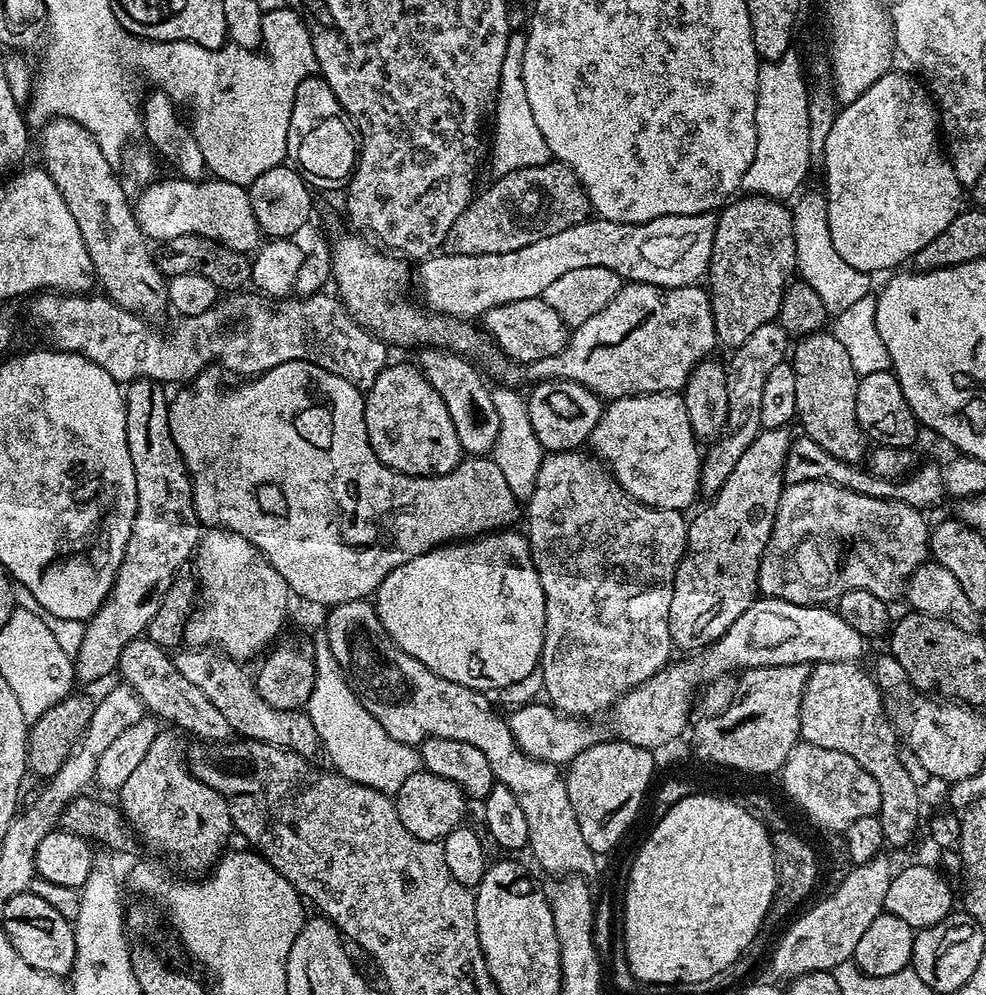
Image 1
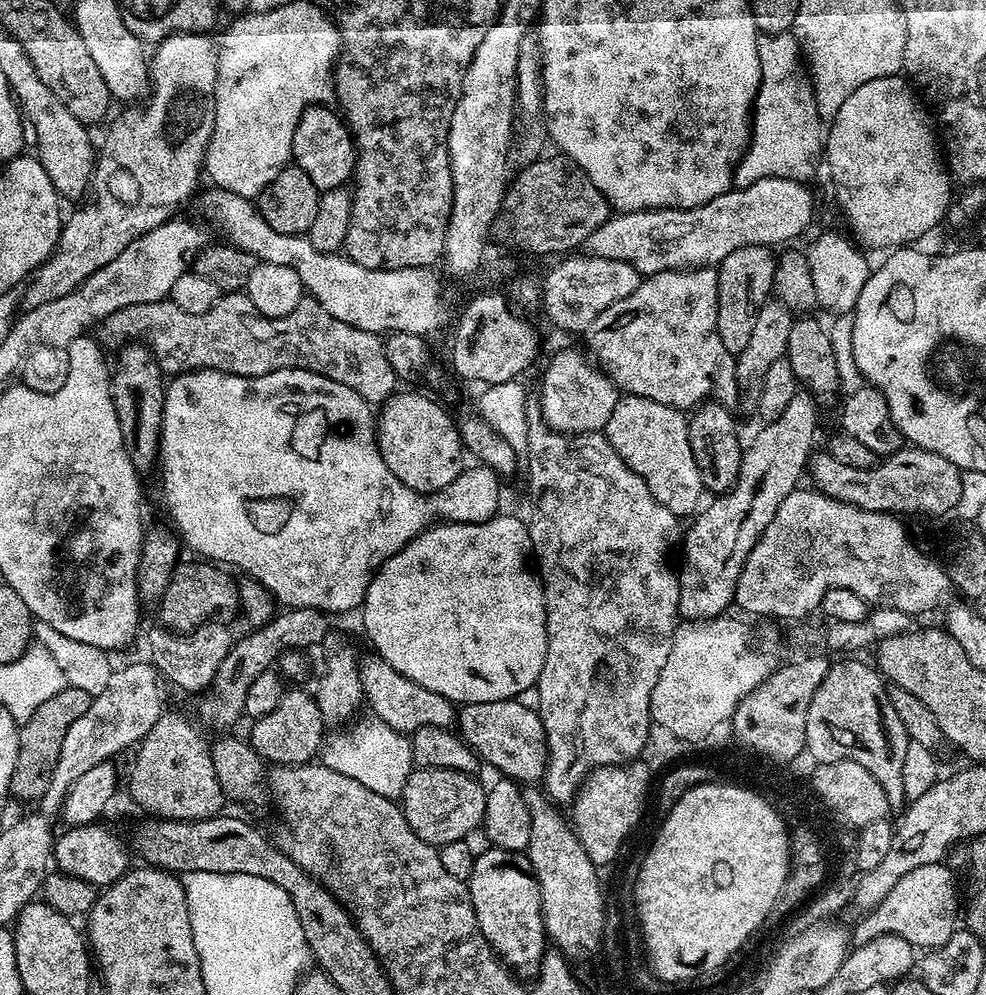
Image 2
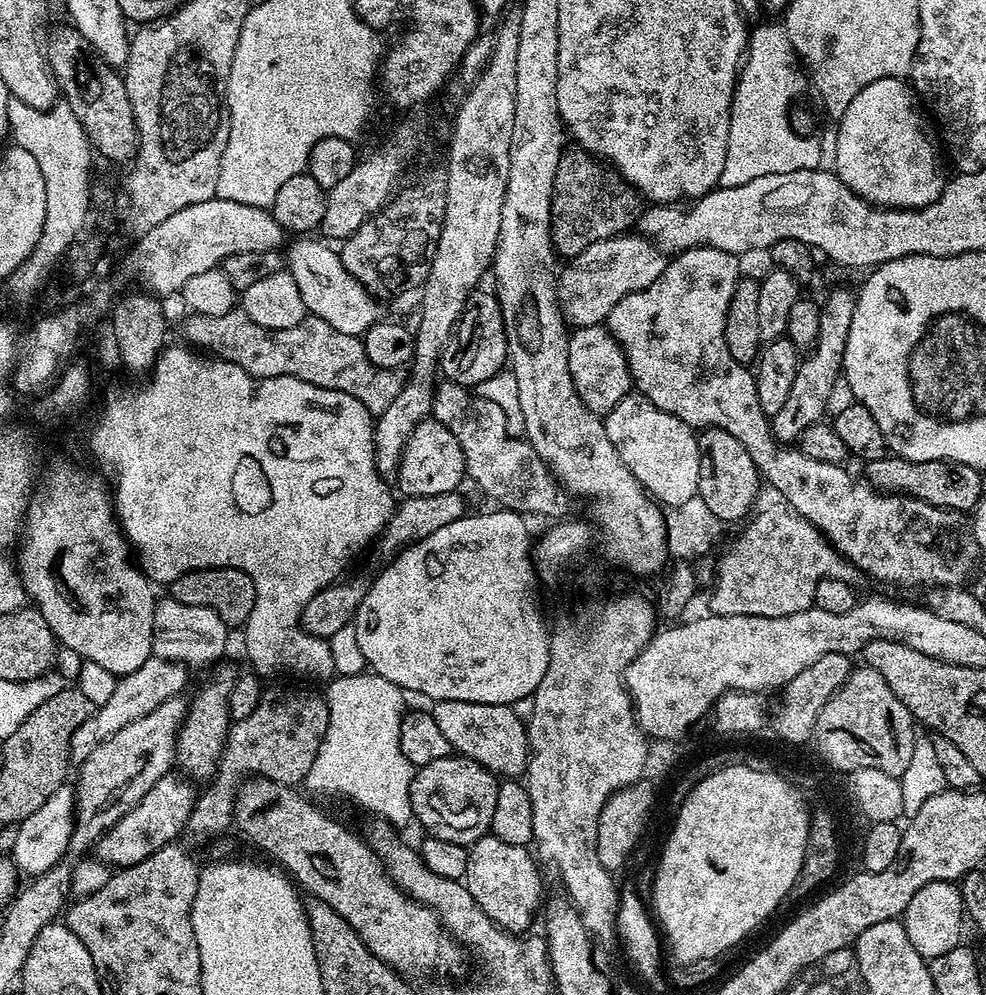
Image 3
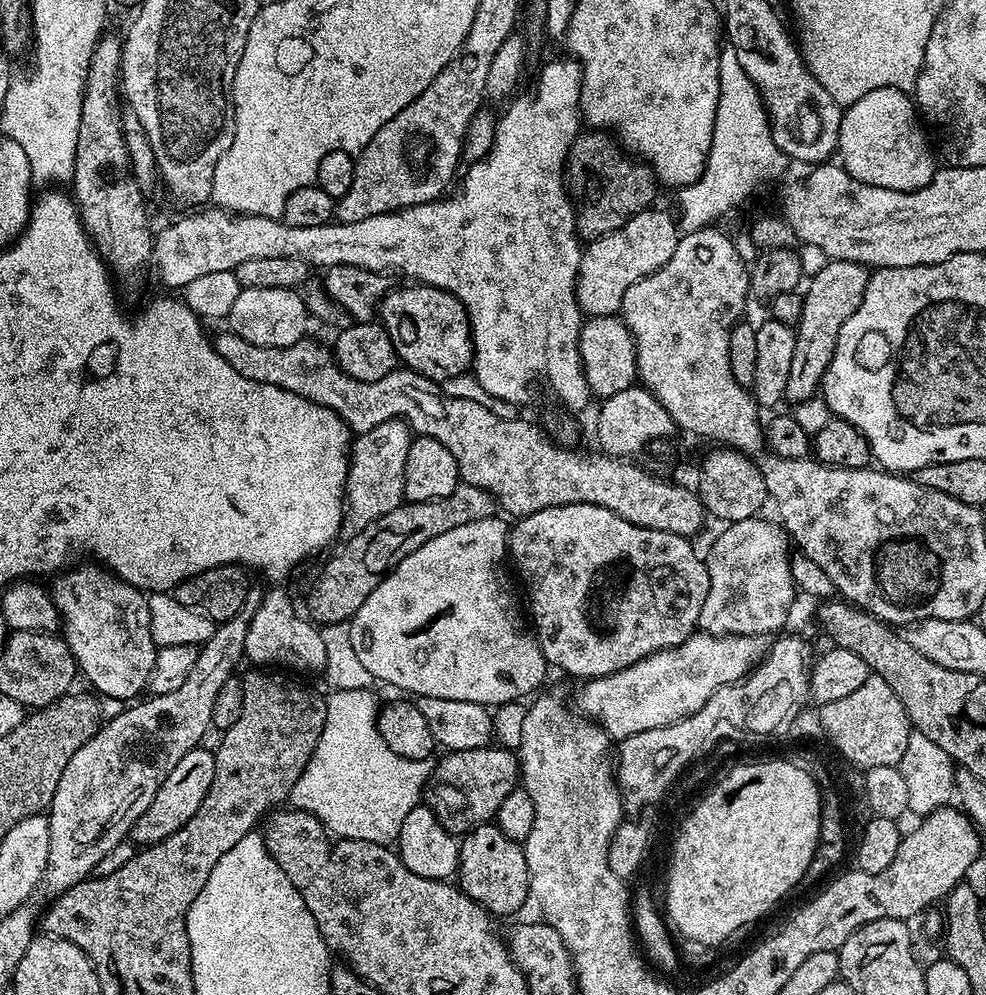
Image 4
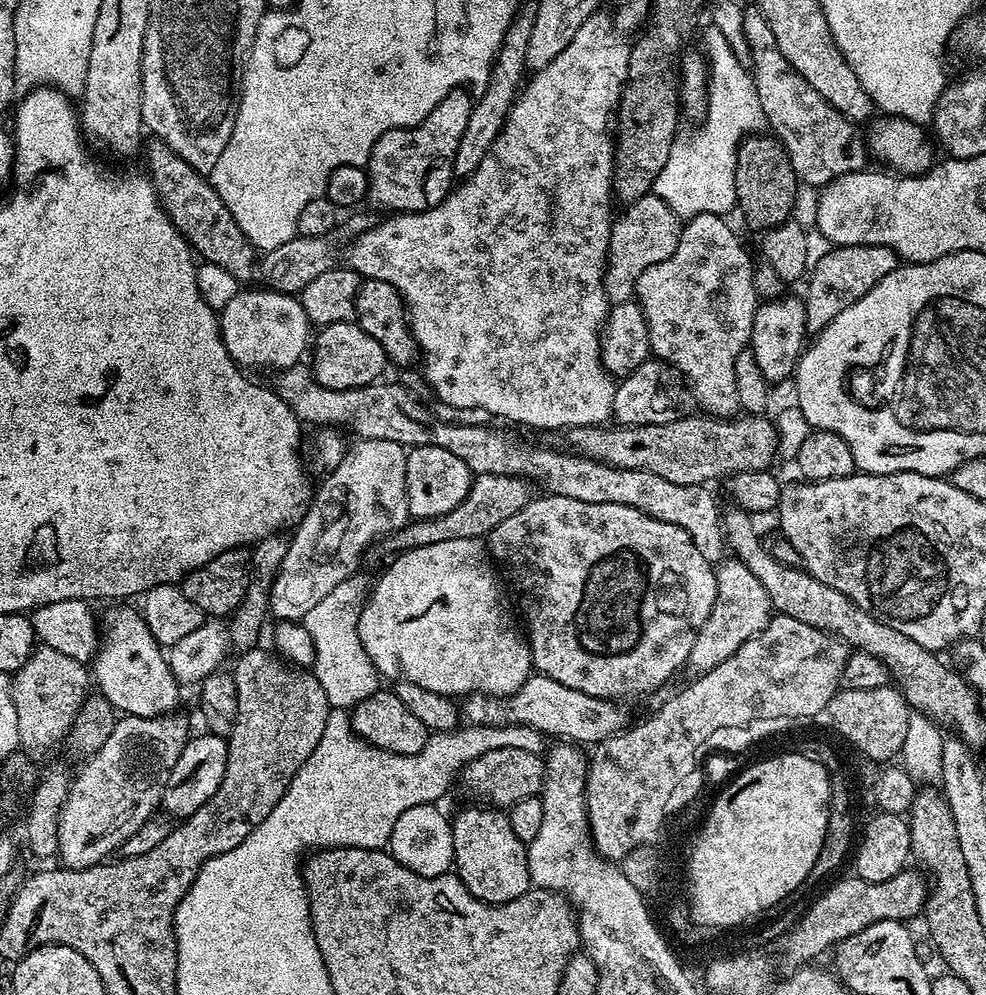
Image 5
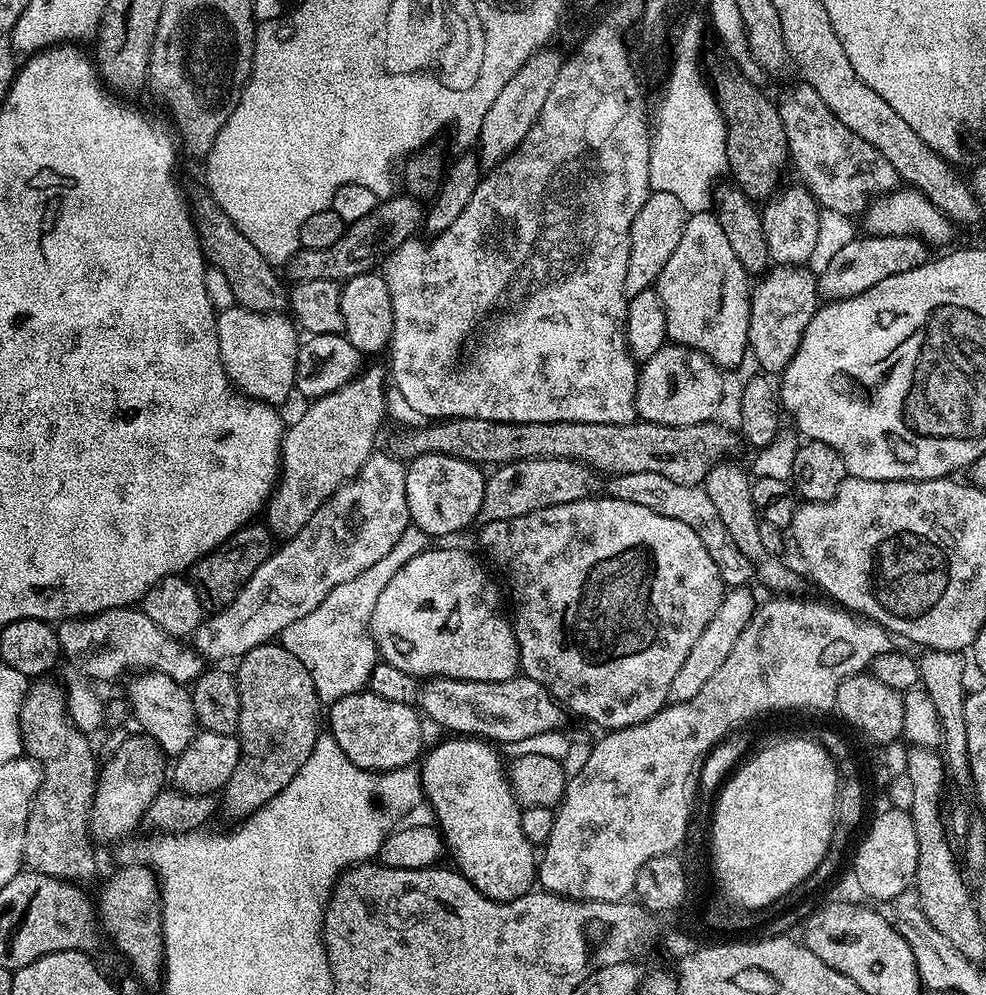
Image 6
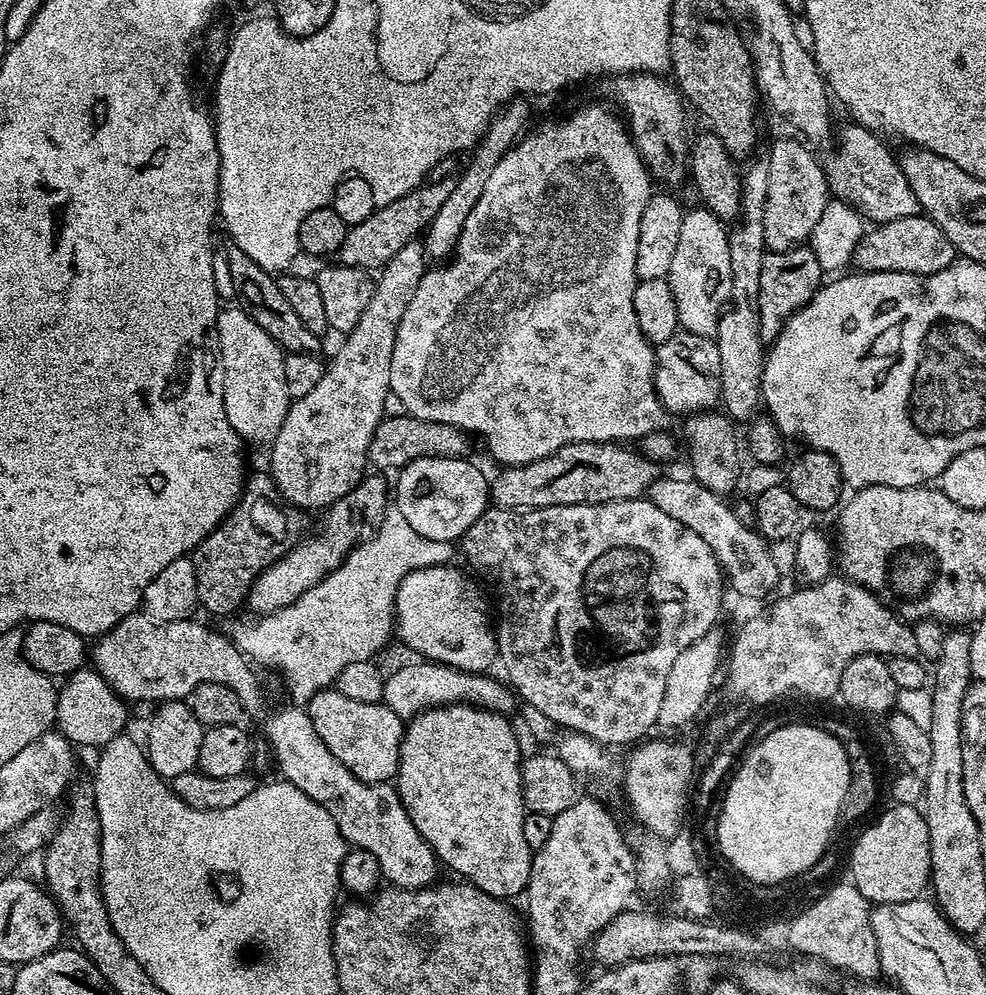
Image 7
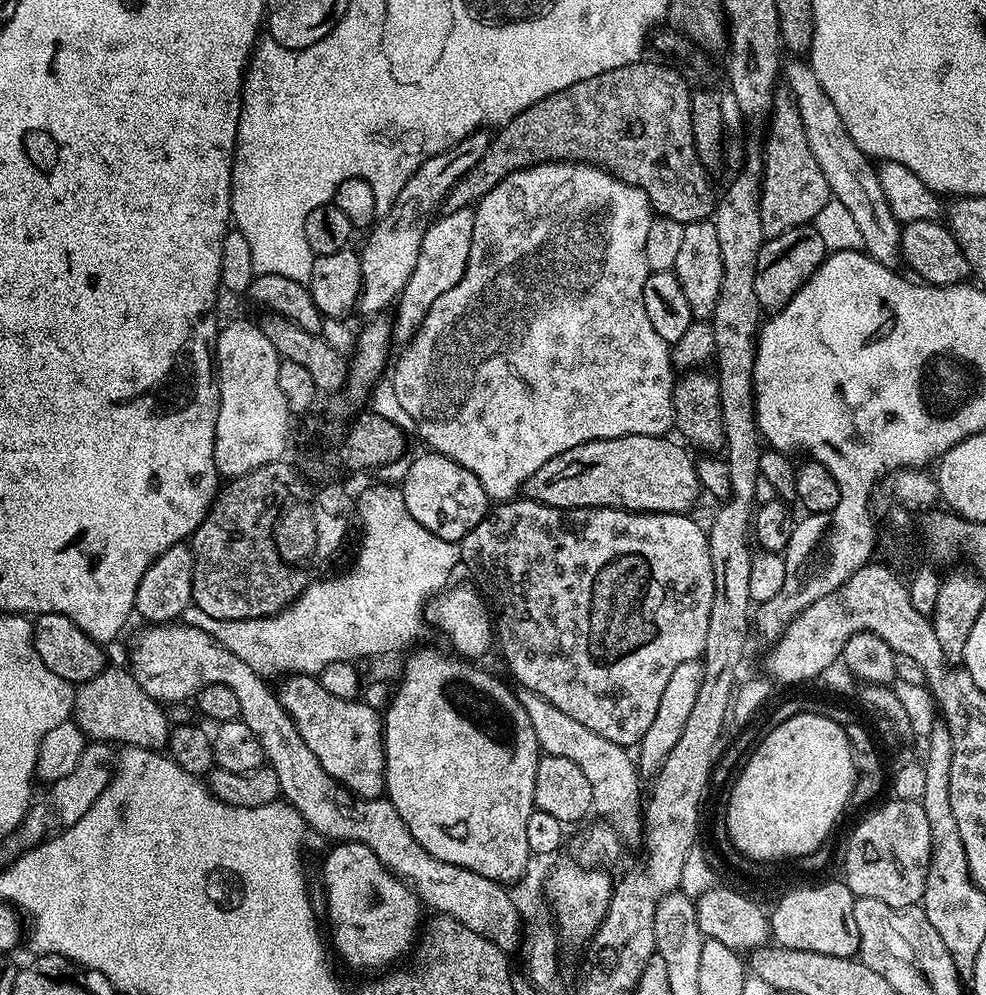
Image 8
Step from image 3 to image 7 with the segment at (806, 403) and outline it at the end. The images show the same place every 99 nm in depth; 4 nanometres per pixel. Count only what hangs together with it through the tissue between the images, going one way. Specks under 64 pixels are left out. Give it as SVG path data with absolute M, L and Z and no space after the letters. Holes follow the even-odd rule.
M923 214L910 218L898 218L894 222L878 224L869 229L869 232L867 229L861 235L858 246L852 251L850 264L857 272L909 272L919 276L929 276L938 274L938 270L946 270L946 266L950 266L958 256L950 238L946 238L946 234L942 234L942 230L938 230L938 226L934 226L931 218Z

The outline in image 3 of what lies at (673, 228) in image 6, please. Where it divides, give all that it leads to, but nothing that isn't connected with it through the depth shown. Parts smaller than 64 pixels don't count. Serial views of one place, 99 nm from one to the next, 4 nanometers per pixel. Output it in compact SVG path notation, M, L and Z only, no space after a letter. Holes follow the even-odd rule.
M639 234L612 236L609 240L594 242L594 246L586 246L586 250L582 250L582 254L571 257L565 263L568 264L565 268L563 265L556 282L556 297L560 300L560 309L565 321L572 328L604 324L610 310L614 310L614 306L618 306L618 302L622 302L622 298L626 298L626 294L646 290L646 286L650 286L650 282L654 282L654 278L663 274L668 261L669 257L665 253L661 252L651 240L646 240Z

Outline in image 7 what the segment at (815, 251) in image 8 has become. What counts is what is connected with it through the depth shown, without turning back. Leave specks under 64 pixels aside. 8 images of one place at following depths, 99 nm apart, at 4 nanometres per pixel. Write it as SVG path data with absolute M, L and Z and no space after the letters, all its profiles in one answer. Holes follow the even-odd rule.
M801 246L781 252L765 251L762 262L762 278L758 281L758 330L760 337L766 342L776 340L791 316L799 308L806 306L810 302L810 298L814 298L814 294L821 288L825 276L824 271L818 266L818 258L814 258L811 247Z

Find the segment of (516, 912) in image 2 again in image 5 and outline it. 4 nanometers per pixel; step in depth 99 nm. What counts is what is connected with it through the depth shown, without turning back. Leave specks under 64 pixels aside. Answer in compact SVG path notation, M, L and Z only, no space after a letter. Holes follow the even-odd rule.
M492 806L464 808L451 817L454 834L454 872L460 881L487 904L505 904L533 887L528 873L528 850L514 834L507 815Z

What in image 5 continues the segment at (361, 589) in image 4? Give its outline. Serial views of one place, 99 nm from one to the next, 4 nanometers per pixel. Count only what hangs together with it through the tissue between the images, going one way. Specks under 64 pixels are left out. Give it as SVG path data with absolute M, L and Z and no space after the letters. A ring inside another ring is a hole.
M482 474L473 479L470 490L454 510L447 514L440 514L438 518L425 520L409 519L407 524L387 537L386 543L396 548L397 553L409 552L418 546L434 546L434 542L451 542L453 538L474 538L475 540L487 537L488 533L499 526L505 518L518 514L522 506L526 506L533 499L534 492L529 481L523 476L507 476L506 474Z

